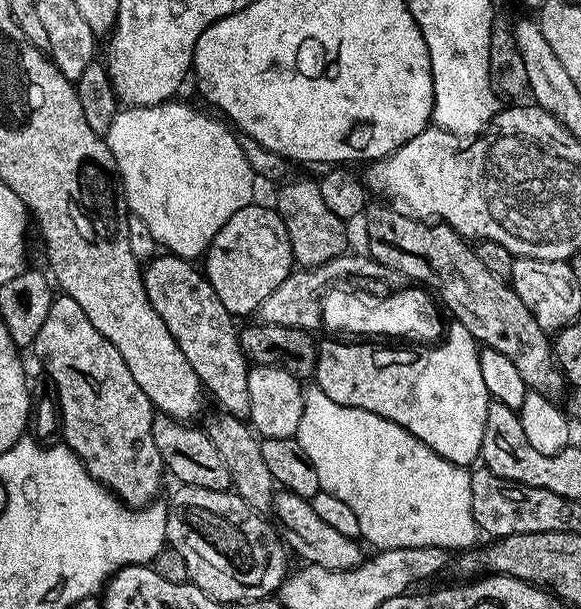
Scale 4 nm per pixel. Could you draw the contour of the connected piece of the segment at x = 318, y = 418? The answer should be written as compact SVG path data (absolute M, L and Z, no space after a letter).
M310 386L302 397L296 439L316 470L319 489L340 498L340 502L347 504L348 510L356 514L358 531L366 544L375 544L373 547L378 550L416 546L465 550L479 543L480 529L472 514L470 472L463 465L440 458L396 422L380 418L380 414L368 410L340 406L340 402L332 402L328 394Z

